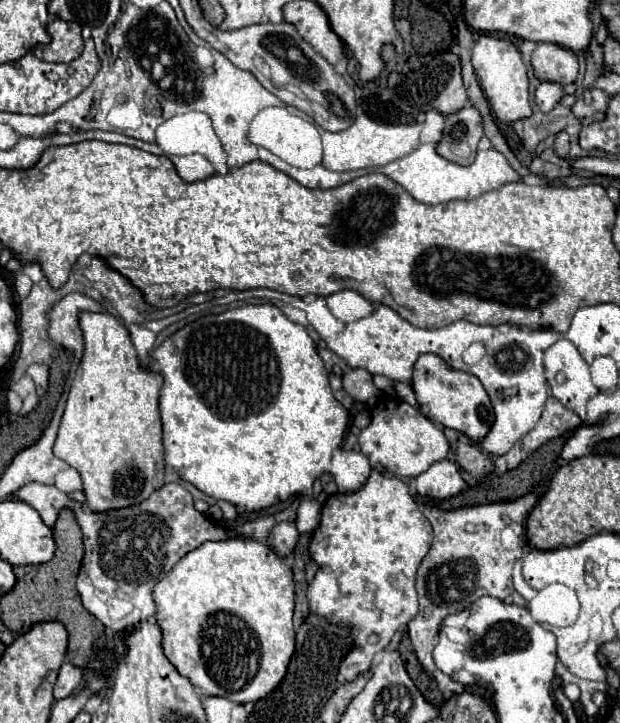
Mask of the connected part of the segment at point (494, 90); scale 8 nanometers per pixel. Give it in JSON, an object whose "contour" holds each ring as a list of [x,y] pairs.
{"contour":[[[486,34],[481,35],[473,48],[473,68],[479,76],[481,88],[489,100],[493,116],[501,124],[513,124],[517,120],[525,120],[533,114],[529,104],[529,76],[527,66],[516,46],[507,40],[494,38]]]}

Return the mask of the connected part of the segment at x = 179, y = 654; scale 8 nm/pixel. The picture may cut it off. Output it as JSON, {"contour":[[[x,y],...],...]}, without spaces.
{"contour":[[[243,538],[201,544],[183,556],[155,586],[153,600],[163,632],[165,658],[203,694],[223,696],[237,704],[255,702],[267,696],[285,676],[296,643],[291,622],[295,606],[293,572],[269,546]]]}

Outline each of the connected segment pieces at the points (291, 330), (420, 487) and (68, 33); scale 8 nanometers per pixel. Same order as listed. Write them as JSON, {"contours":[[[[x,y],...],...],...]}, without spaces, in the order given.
{"contours":[[[[265,302],[265,304],[249,304],[249,306],[227,310],[227,312],[221,312],[221,314],[203,316],[203,318],[183,326],[181,330],[177,330],[173,336],[169,336],[149,356],[145,368],[163,376],[159,412],[161,412],[161,418],[163,418],[165,464],[171,466],[179,474],[179,478],[191,482],[195,488],[199,488],[203,494],[207,494],[207,496],[211,496],[215,500],[225,500],[225,502],[229,502],[235,508],[245,510],[245,512],[257,512],[257,510],[271,508],[271,506],[275,506],[279,502],[285,502],[285,500],[297,496],[299,498],[299,508],[297,508],[297,516],[295,516],[295,526],[297,526],[297,530],[301,534],[305,534],[305,532],[313,532],[319,526],[319,518],[321,518],[321,506],[313,498],[313,482],[317,478],[321,478],[323,474],[331,474],[331,476],[335,476],[335,484],[337,484],[339,492],[341,494],[351,494],[351,492],[357,492],[367,482],[367,478],[371,474],[371,464],[361,452],[349,452],[349,450],[343,448],[345,430],[349,426],[349,412],[341,406],[341,402],[335,400],[335,396],[331,392],[331,386],[329,386],[327,370],[325,370],[321,358],[317,356],[313,340],[309,338],[309,334],[307,334],[307,330],[303,326],[291,322],[285,316],[285,312],[281,308],[277,308],[275,304],[269,304],[269,302]]],[[[453,460],[435,462],[427,472],[419,474],[415,480],[417,492],[429,498],[451,498],[467,488],[457,464]]],[[[53,20],[47,26],[47,32],[51,34],[51,42],[47,46],[37,46],[33,54],[39,60],[45,62],[71,62],[81,56],[83,52],[83,38],[81,38],[81,26],[71,24],[65,20]]]]}

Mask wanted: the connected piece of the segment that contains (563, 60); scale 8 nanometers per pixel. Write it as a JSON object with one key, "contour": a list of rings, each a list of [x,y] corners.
{"contour":[[[549,42],[537,44],[531,62],[535,68],[535,76],[541,80],[549,80],[565,86],[565,84],[573,84],[577,78],[577,70],[579,70],[577,56],[559,44],[549,44]]]}

